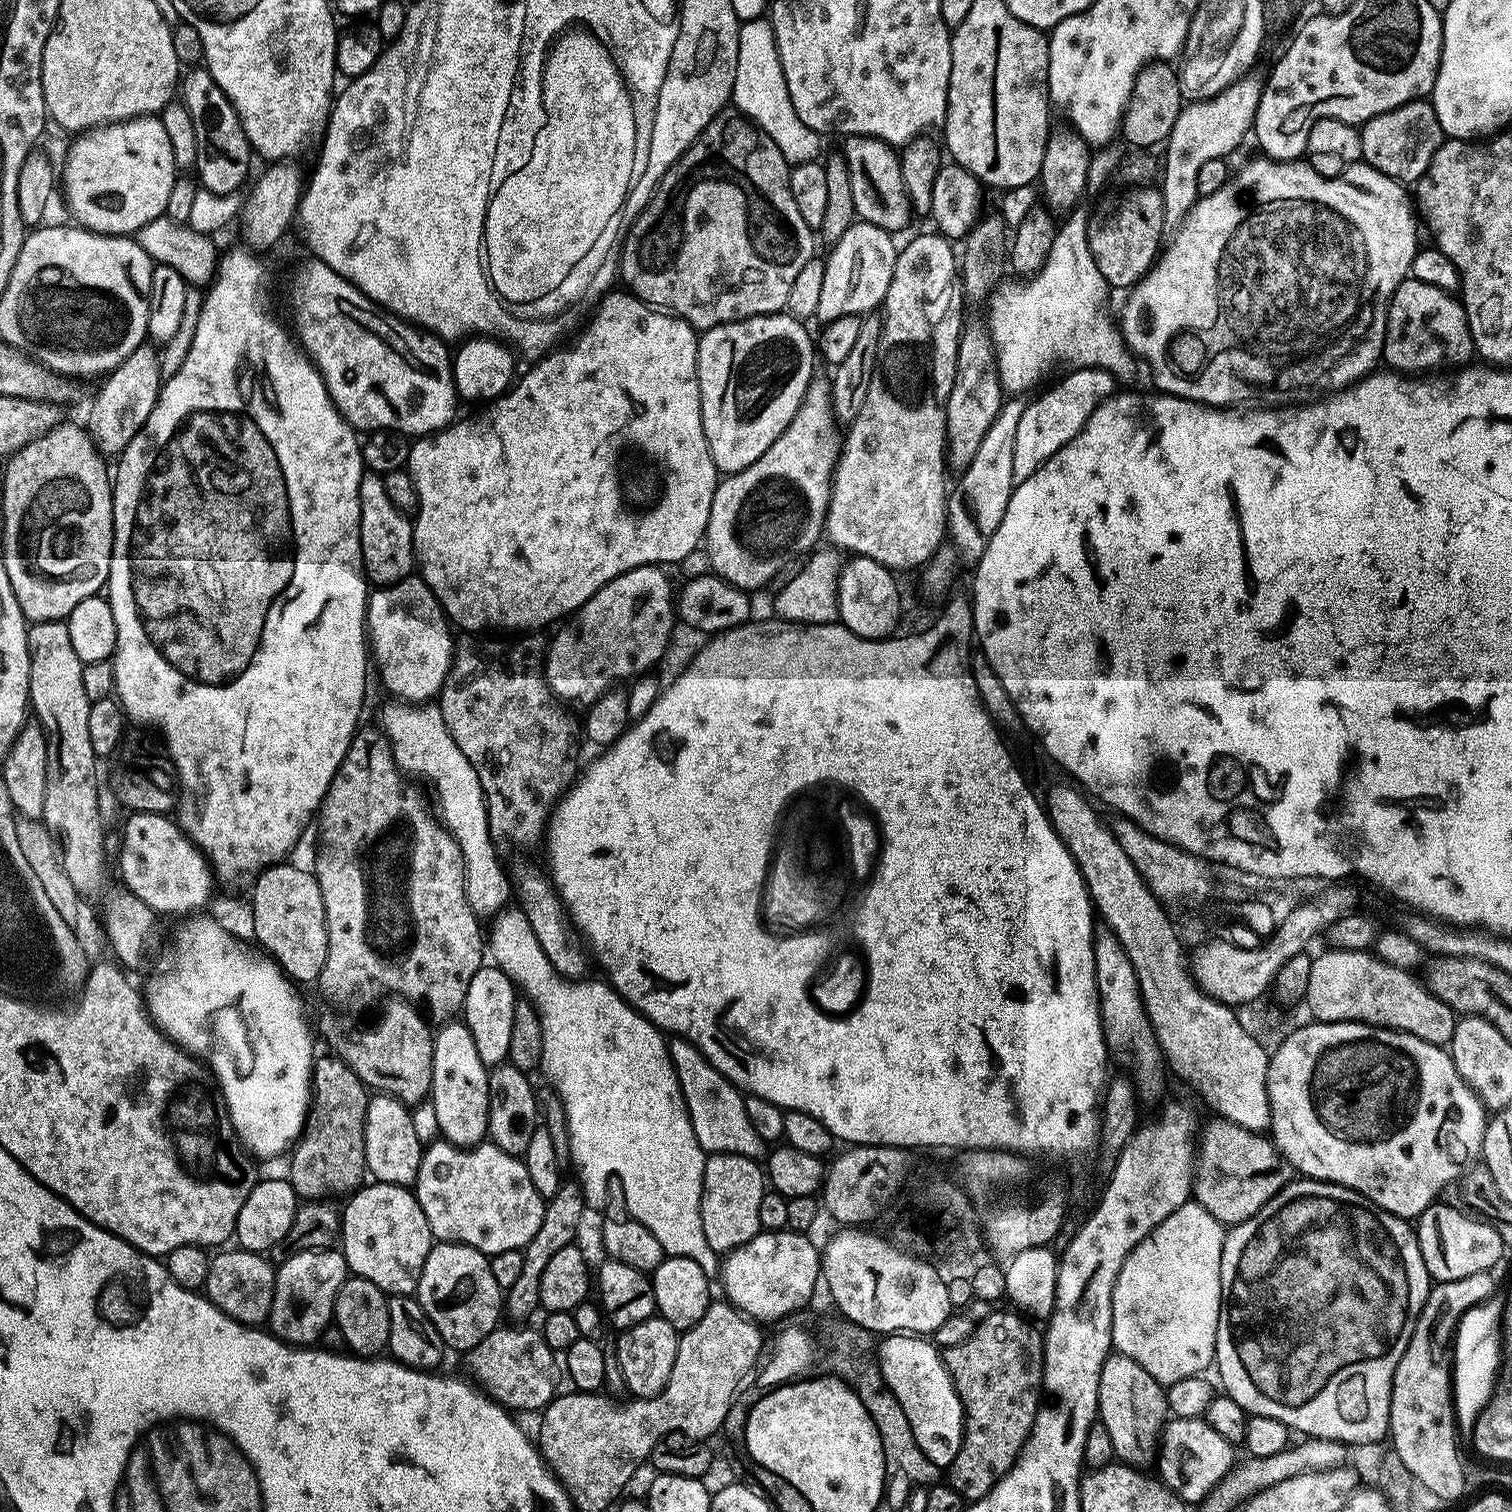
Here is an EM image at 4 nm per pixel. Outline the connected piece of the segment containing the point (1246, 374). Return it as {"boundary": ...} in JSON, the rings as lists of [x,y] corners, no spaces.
{"boundary":[[[1260,159],[1264,160],[1252,160],[1237,176],[1235,173],[1228,183],[1222,186],[1222,190],[1197,199],[1196,205],[1189,210],[1180,227],[1169,239],[1173,240],[1169,244],[1167,241],[1166,247],[1159,253],[1156,263],[1148,269],[1140,283],[1127,293],[1129,296],[1124,304],[1124,313],[1121,314],[1120,320],[1118,316],[1119,331],[1133,357],[1140,359],[1141,356],[1148,363],[1161,393],[1183,396],[1186,400],[1198,400],[1202,404],[1213,406],[1236,406],[1239,405],[1236,404],[1239,400],[1248,400],[1259,392],[1278,394],[1278,380],[1260,380],[1260,376],[1264,378],[1268,376],[1268,372],[1288,372],[1296,368],[1292,364],[1284,364],[1284,354],[1290,352],[1300,356],[1300,360],[1314,358],[1316,372],[1325,372],[1329,378],[1334,378],[1334,368],[1337,368],[1338,372],[1350,372],[1350,379],[1353,381],[1371,373],[1381,363],[1388,303],[1396,287],[1411,273],[1412,259],[1418,251],[1417,217],[1414,215],[1414,204],[1409,193],[1408,196],[1404,193],[1407,192],[1405,185],[1363,162],[1347,165],[1343,169],[1344,180],[1335,180],[1332,176],[1324,177],[1322,173],[1315,172],[1310,165],[1304,164],[1305,162]]]}

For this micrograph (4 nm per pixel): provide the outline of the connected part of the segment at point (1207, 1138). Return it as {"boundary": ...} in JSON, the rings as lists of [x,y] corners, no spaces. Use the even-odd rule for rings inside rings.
{"boundary":[[[1213,1118],[1204,1128],[1200,1140],[1198,1136],[1198,1151],[1195,1153],[1196,1170],[1191,1183],[1191,1195],[1223,1226],[1241,1224],[1246,1218],[1253,1217],[1274,1196],[1280,1192],[1286,1183],[1286,1178],[1277,1168],[1280,1163],[1275,1145],[1261,1133],[1243,1128],[1230,1120]]]}

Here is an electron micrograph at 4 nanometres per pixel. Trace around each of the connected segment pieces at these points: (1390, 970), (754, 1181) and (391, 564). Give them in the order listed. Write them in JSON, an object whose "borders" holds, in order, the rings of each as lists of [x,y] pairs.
{"borders":[[[[1325,950],[1320,957],[1312,960],[1312,965],[1310,966],[1310,978],[1309,978],[1309,988],[1306,997],[1306,1004],[1308,1008],[1313,1012],[1315,1019],[1317,1021],[1323,1022],[1325,1024],[1337,1024],[1343,1020],[1355,1020],[1357,1024],[1370,1024],[1373,1028],[1391,1028],[1394,1032],[1406,1032],[1410,1036],[1418,1036],[1423,1038],[1426,1042],[1431,1044],[1439,1044],[1441,1046],[1448,1046],[1452,1043],[1452,1035],[1456,1029],[1456,1022],[1458,1019],[1457,1013],[1448,1009],[1447,1006],[1441,1004],[1438,998],[1434,998],[1428,989],[1424,987],[1423,983],[1419,979],[1416,980],[1411,976],[1412,972],[1405,970],[1403,968],[1395,968],[1395,966],[1390,964],[1385,964],[1377,956],[1371,954],[1369,951],[1358,951],[1358,952],[1345,952],[1345,951],[1335,951],[1335,950]]],[[[713,1152],[705,1159],[700,1209],[702,1228],[706,1230],[706,1242],[710,1242],[710,1250],[727,1254],[733,1248],[750,1242],[761,1232],[758,1206],[762,1203],[765,1191],[766,1172],[755,1159],[730,1152]]],[[[365,471],[360,483],[360,549],[364,575],[373,585],[387,586],[404,580],[414,572],[413,523],[403,517],[384,485],[384,476]]]]}

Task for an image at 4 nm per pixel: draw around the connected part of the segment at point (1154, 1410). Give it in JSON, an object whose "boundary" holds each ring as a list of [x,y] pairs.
{"boundary":[[[1119,1354],[1107,1357],[1100,1371],[1100,1406],[1098,1420],[1105,1424],[1109,1431],[1110,1441],[1113,1442],[1115,1459],[1129,1466],[1144,1466],[1157,1459],[1156,1447],[1162,1442],[1162,1433],[1165,1431],[1166,1421],[1169,1419],[1168,1394],[1165,1385],[1156,1380],[1138,1362]]]}

